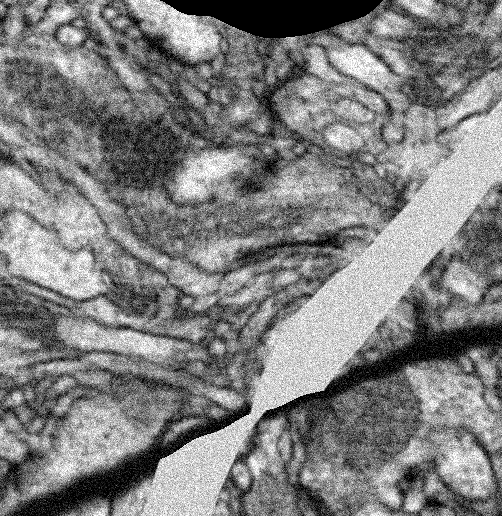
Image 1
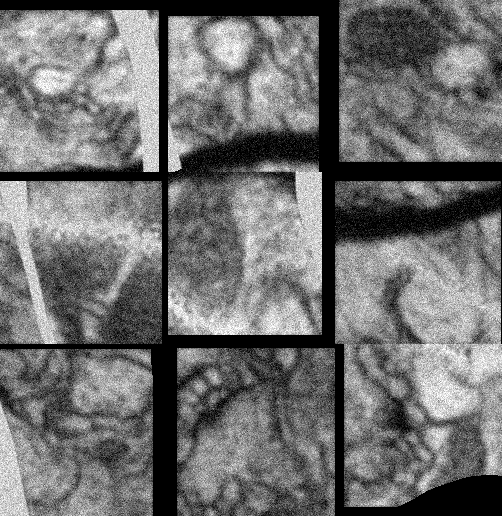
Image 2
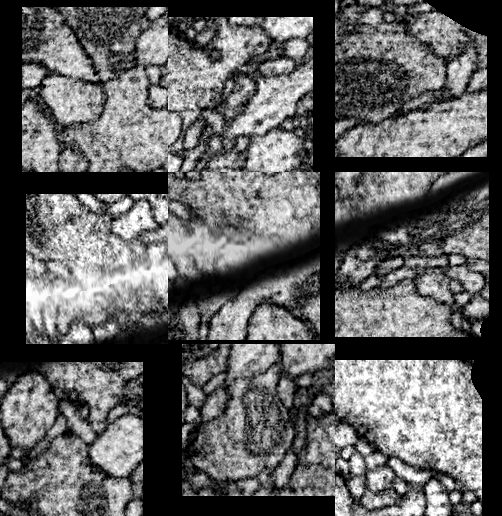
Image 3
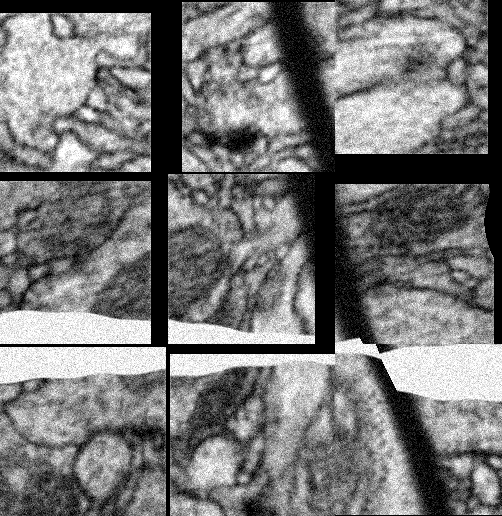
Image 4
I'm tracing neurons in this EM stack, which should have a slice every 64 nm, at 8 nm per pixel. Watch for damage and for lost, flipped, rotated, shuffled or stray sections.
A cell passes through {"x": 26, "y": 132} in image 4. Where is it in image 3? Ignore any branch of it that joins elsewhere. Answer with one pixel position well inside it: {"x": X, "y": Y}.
{"x": 129, "y": 136}

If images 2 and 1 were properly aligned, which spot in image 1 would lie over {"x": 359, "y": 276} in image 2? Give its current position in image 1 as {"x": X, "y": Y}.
{"x": 133, "y": 444}

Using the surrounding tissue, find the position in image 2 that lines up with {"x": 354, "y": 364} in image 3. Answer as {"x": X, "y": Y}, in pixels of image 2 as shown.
{"x": 340, "y": 278}

